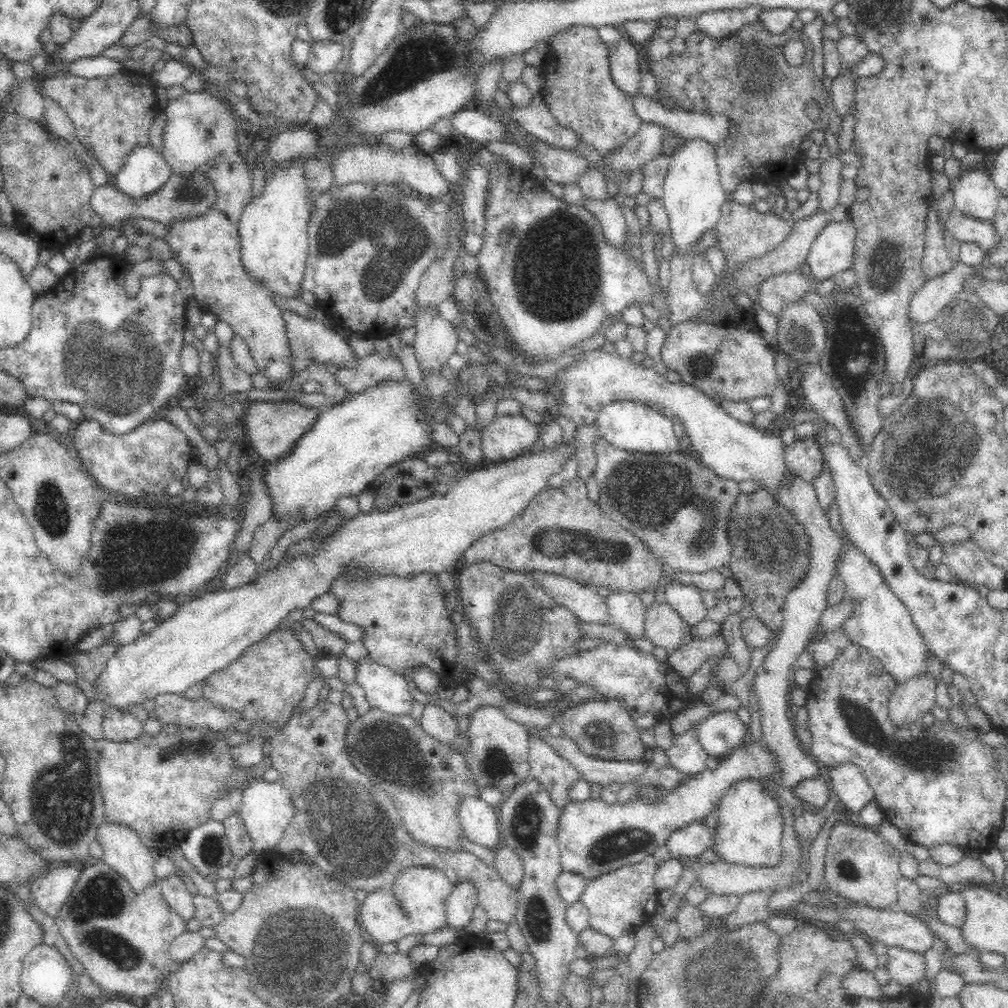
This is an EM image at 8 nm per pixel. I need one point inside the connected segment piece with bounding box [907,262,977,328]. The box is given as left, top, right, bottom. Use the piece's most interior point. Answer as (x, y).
(936, 294)

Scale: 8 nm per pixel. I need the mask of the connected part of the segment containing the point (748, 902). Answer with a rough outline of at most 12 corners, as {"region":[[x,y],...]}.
{"region":[[776,891],[741,897],[726,930],[738,931],[754,922],[765,923],[774,912],[768,900]]}

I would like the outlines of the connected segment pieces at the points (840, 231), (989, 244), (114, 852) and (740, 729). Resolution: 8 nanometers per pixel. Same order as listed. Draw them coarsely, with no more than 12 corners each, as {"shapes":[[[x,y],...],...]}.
{"shapes":[[[831,221],[805,258],[822,281],[851,270],[856,229]],[[956,209],[944,234],[973,242],[986,254],[1003,241],[992,222],[964,216]],[[104,820],[103,862],[134,894],[158,881],[156,856],[129,826]],[[720,711],[695,723],[708,756],[745,744],[748,725],[736,711]]]}

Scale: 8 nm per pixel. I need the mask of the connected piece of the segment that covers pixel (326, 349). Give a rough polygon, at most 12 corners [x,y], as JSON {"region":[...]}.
{"region":[[282,309],[295,374],[311,362],[358,358],[322,315]]}

